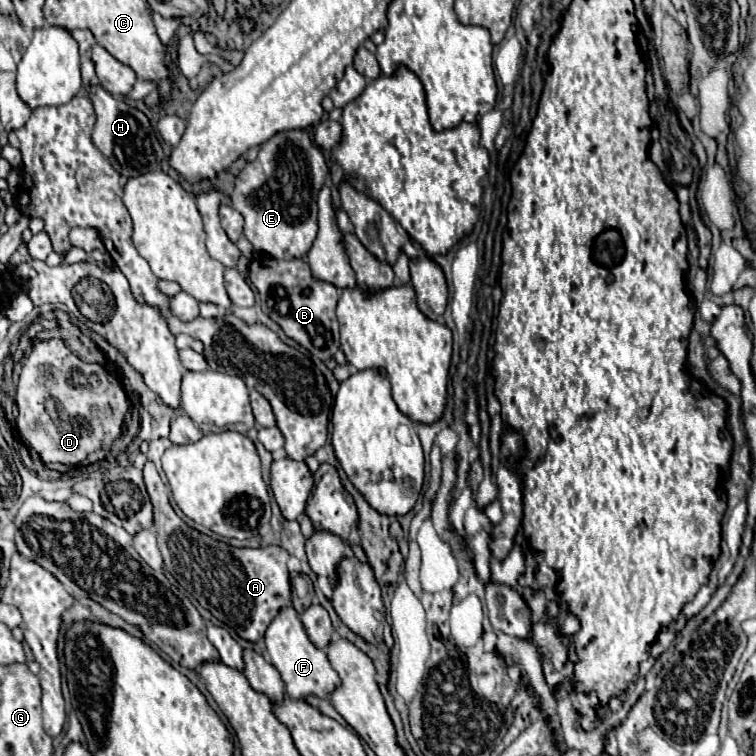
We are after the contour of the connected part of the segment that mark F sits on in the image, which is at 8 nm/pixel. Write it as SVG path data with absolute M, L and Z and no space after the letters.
M293 607L281 609L281 613L273 619L269 629L265 631L265 645L271 659L271 665L281 673L281 679L285 683L285 691L293 699L305 699L309 695L317 695L321 699L331 699L331 693L339 689L341 679L331 667L327 653L317 649L309 637L303 631L303 625L299 621L299 615Z

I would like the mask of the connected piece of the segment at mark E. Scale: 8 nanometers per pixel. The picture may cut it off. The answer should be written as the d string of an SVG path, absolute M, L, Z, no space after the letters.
M299 129L281 131L261 145L257 159L247 163L245 169L235 179L235 189L231 195L233 209L237 209L245 219L243 233L257 251L267 253L275 259L285 259L285 261L303 259L307 255L317 235L317 193L319 193L319 187L325 183L327 171L329 169L321 149L313 145L313 141L305 131L299 131Z

